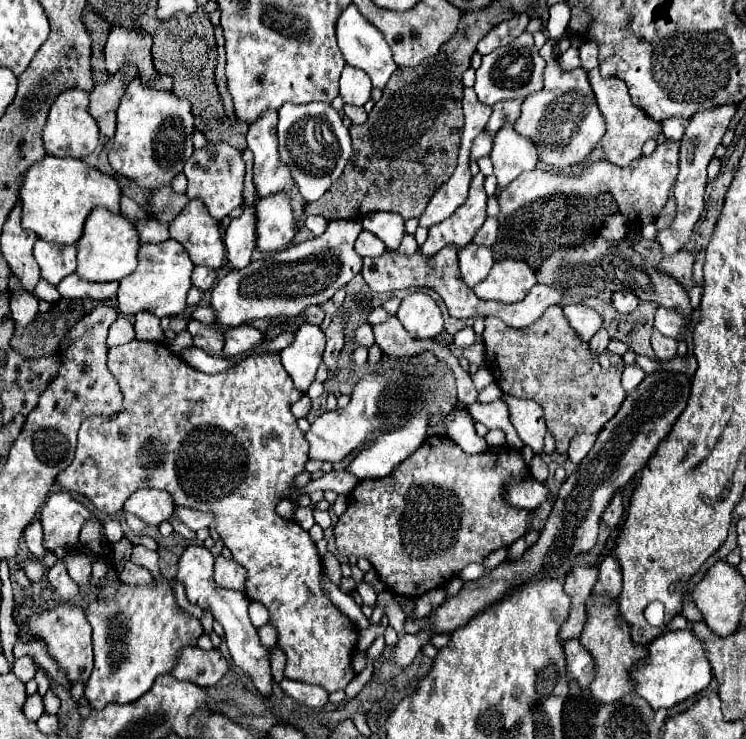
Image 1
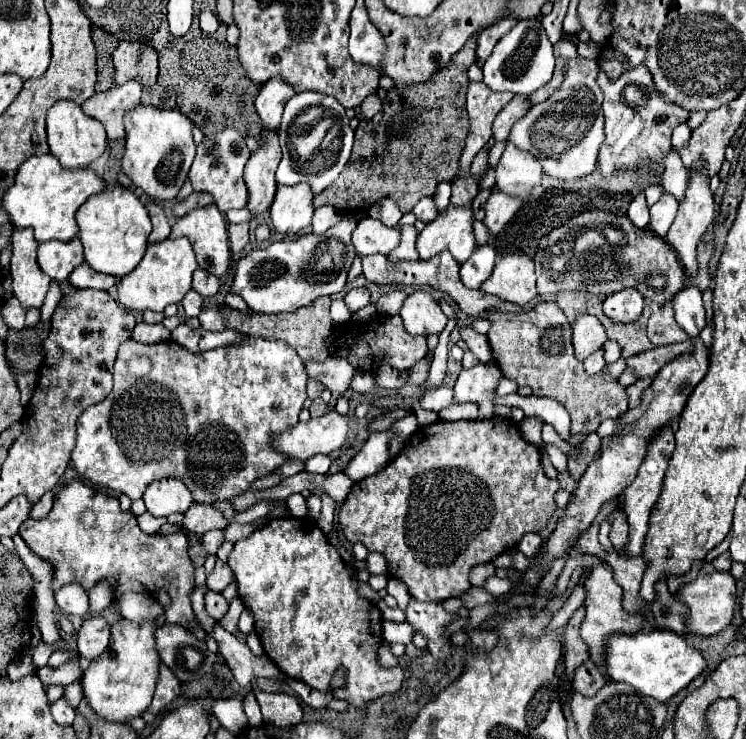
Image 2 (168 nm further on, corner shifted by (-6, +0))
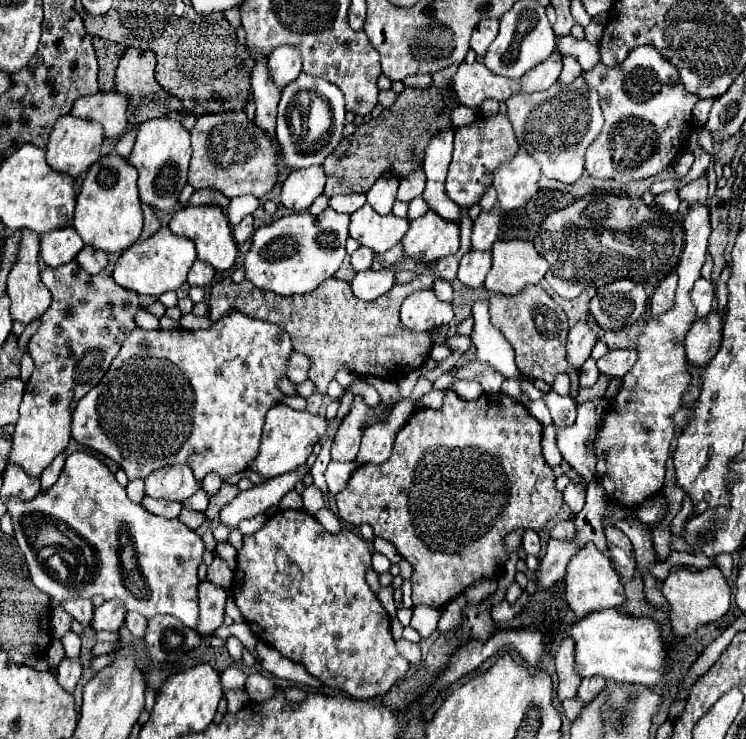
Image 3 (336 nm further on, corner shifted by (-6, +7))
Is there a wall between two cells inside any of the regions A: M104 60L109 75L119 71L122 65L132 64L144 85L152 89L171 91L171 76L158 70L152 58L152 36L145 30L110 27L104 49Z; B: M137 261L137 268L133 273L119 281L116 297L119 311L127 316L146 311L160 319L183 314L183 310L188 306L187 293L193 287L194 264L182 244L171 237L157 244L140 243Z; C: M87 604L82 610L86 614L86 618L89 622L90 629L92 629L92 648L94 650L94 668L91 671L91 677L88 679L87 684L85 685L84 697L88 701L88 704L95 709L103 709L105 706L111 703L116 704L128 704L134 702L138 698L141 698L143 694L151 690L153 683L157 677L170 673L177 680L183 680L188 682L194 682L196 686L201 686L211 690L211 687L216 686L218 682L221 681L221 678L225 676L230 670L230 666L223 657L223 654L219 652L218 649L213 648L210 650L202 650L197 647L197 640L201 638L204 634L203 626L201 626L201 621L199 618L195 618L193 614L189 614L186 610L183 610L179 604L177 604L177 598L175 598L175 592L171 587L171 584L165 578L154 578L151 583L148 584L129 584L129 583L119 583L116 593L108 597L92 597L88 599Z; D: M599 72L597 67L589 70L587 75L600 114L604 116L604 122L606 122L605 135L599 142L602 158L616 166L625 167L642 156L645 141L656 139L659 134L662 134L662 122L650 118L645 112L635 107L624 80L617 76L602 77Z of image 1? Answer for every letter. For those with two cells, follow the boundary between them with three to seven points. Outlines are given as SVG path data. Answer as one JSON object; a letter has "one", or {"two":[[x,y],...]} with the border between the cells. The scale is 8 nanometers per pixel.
{"A":"one","B":"one","C":{"two":[[196,647],[185,647],[180,652],[170,673]]},"D":"one"}

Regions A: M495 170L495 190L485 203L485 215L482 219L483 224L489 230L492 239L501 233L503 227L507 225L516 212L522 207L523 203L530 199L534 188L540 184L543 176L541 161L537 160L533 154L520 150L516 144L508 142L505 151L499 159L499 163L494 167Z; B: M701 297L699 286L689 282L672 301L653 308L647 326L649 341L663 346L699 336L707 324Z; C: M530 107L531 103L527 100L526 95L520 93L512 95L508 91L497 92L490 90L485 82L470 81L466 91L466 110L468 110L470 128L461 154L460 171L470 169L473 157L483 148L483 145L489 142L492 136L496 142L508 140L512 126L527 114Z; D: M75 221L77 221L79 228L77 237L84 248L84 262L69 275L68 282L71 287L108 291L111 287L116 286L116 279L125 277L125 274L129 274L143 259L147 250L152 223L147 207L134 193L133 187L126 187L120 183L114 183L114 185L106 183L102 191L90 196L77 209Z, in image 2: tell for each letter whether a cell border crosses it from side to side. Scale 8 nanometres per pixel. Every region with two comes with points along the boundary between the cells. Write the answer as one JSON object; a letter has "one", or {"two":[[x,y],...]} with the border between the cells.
{"A":{"two":[[495,190],[519,197],[524,202]]},"B":{"two":[[672,301],[674,319],[690,338]]},"C":{"two":[[513,95],[496,114],[491,124],[492,135]]},"D":{"two":[[84,261],[97,271],[110,273],[116,278]]}}

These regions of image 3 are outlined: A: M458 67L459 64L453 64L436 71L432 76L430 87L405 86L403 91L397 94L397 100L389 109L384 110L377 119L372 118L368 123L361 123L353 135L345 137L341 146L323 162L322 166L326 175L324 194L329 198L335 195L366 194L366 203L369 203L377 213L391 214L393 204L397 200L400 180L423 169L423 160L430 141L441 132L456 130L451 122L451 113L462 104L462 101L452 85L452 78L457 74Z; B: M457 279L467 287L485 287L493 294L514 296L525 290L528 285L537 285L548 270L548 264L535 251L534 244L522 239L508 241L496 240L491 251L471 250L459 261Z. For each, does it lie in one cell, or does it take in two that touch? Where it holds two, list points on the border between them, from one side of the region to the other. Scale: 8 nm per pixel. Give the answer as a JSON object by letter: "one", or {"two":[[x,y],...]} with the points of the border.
{"A":{"two":[[399,180],[391,173],[382,174],[366,193]]},"B":{"two":[[490,251],[491,265],[484,278],[484,285]]}}

